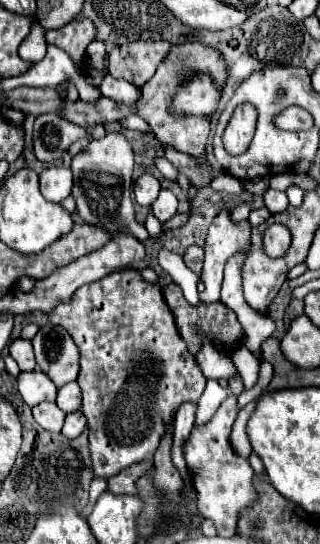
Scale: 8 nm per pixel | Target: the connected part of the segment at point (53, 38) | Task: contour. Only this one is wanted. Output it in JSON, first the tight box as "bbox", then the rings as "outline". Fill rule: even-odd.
{"bbox":[44,16,96,74],"outline":[[[80,16],[80,18],[74,18],[70,24],[58,28],[58,30],[46,30],[44,32],[44,38],[46,38],[46,44],[54,44],[58,48],[62,48],[76,64],[76,70],[82,74],[82,66],[84,66],[84,52],[86,52],[86,46],[90,44],[90,40],[94,38],[96,40],[96,24],[86,18],[86,16]]]}

